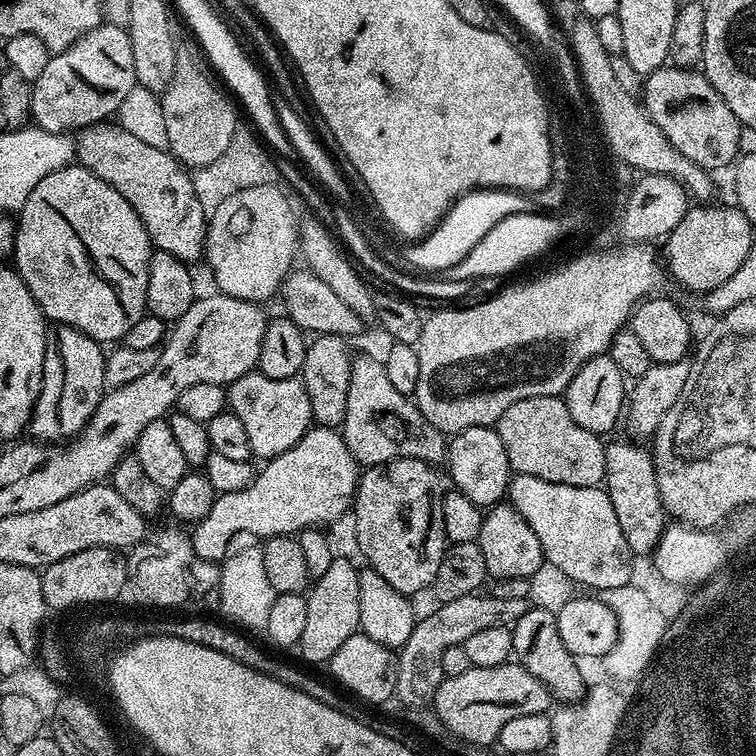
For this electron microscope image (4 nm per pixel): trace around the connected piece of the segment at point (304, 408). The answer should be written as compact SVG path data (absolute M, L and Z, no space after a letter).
M253 370L227 385L226 391L227 407L242 421L242 426L246 426L252 455L256 458L261 456L261 461L267 462L290 450L313 427L310 398L304 389L303 379L275 380Z

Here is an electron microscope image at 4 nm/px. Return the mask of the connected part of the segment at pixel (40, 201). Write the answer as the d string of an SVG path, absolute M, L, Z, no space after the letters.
M83 166L59 168L54 170L54 174L46 174L46 178L42 178L42 182L38 182L38 186L34 186L34 190L30 190L30 198L26 198L26 202L20 208L15 225L14 267L19 272L22 282L26 282L30 294L49 321L70 326L97 342L105 342L104 340L120 342L130 330L130 326L134 326L134 322L138 322L138 318L145 316L148 306L146 286L148 285L150 258L154 251L154 245L148 236L148 231L144 229L142 218L138 218L138 214L134 214L134 206L130 206L130 202L126 202L126 198L122 198L122 194L118 194L118 190L114 190L114 186L102 182L102 178L98 178Z

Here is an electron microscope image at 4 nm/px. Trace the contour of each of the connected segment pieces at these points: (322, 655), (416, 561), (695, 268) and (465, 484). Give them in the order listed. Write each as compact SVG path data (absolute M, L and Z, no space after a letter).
M333 558L326 574L315 577L310 591L307 593L306 626L302 629L302 638L298 645L298 653L308 664L327 665L334 658L338 646L353 636L360 626L358 614L358 578L360 568L348 560Z
M398 458L385 464L373 464L365 467L356 486L356 498L354 501L354 513L356 512L356 544L360 547L361 554L368 559L365 560L367 567L373 568L378 574L382 574L382 578L386 578L386 582L390 582L390 586L394 586L394 590L405 594L420 592L423 588L431 589L436 583L438 566L442 566L442 558L444 557L444 549L446 547L444 527L442 526L442 498L444 497L445 489L443 487L440 488L440 476L436 471L437 469L433 465L426 463L425 460Z
M692 206L689 207L688 213L674 226L674 230L668 233L663 241L664 252L662 248L662 264L668 272L684 288L689 288L692 292L701 292L707 294L712 292L718 286L726 283L730 277L742 266L742 262L750 254L754 246L752 232L754 226L746 218L746 214L735 206L729 208L708 208L712 206Z
M470 426L455 433L446 444L446 465L452 475L455 491L466 494L470 502L481 506L495 506L505 499L513 475L506 458L506 446L498 438L495 427Z

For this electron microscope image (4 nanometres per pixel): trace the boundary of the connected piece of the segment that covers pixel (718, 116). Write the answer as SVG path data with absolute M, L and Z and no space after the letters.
M665 66L654 70L643 81L642 107L648 117L666 134L666 138L690 162L715 170L737 159L740 152L740 129L736 115L710 86L703 71L679 66Z

